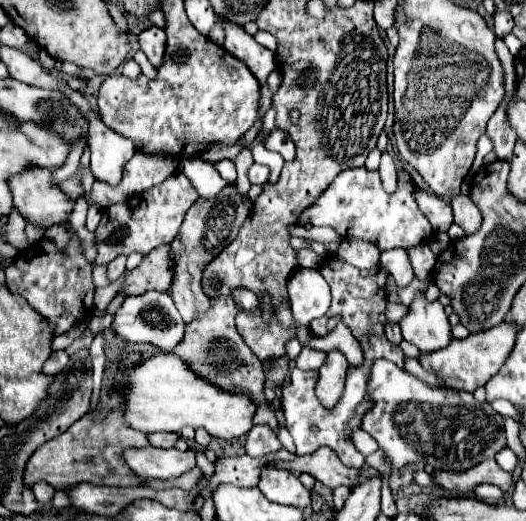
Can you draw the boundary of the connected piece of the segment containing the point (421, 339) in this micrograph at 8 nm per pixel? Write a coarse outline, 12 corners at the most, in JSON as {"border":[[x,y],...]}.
{"border":[[419,292],[399,320],[421,352],[445,348],[451,324],[441,302]]}

